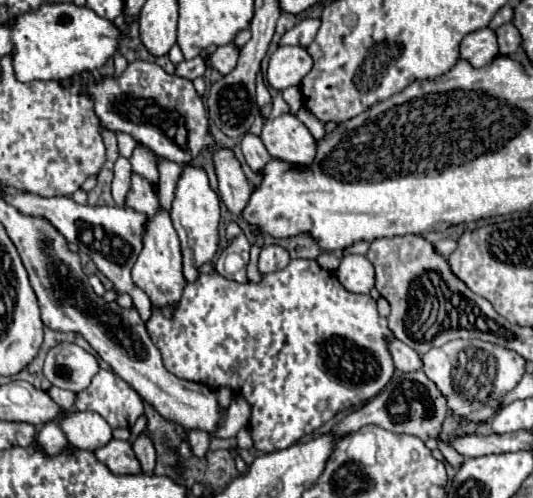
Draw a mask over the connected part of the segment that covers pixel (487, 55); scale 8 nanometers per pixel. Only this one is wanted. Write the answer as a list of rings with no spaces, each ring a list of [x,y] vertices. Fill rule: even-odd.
[[[483,27],[465,35],[461,43],[461,57],[467,59],[473,67],[483,67],[499,55],[497,35],[493,29]]]

